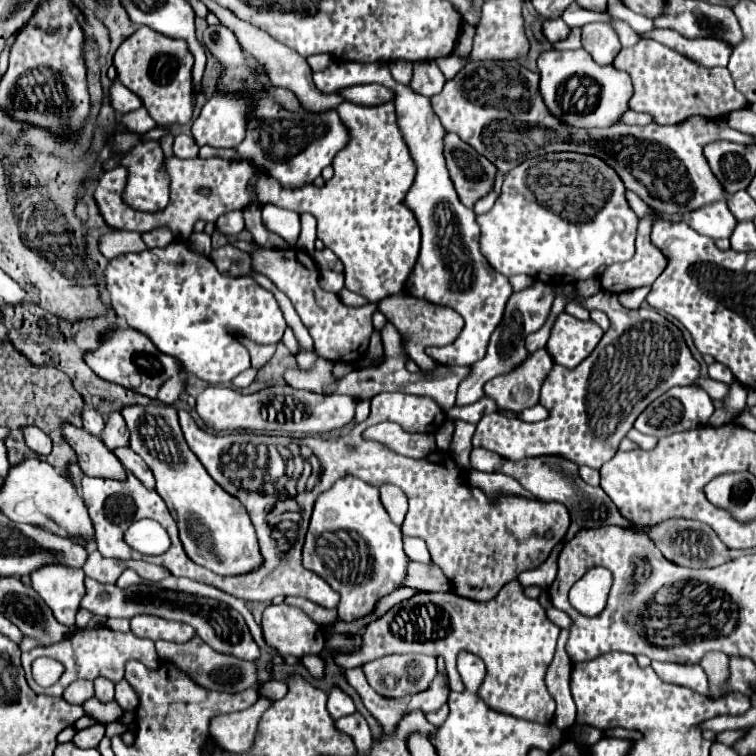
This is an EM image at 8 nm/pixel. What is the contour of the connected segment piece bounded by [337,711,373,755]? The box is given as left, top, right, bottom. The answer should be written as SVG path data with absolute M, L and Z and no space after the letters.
M359 711L341 717L341 721L337 721L337 727L339 731L347 731L347 735L355 739L355 747L359 749L361 755L369 755L369 749L373 747L373 737L365 717Z

